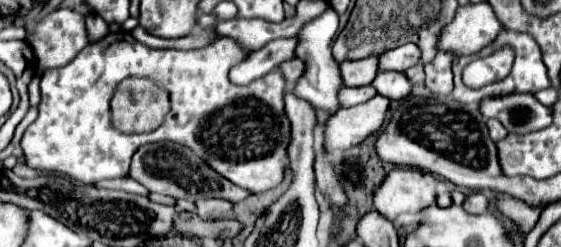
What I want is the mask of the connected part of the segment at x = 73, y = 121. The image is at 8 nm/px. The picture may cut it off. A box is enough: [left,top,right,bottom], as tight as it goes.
[22,31,290,193]

